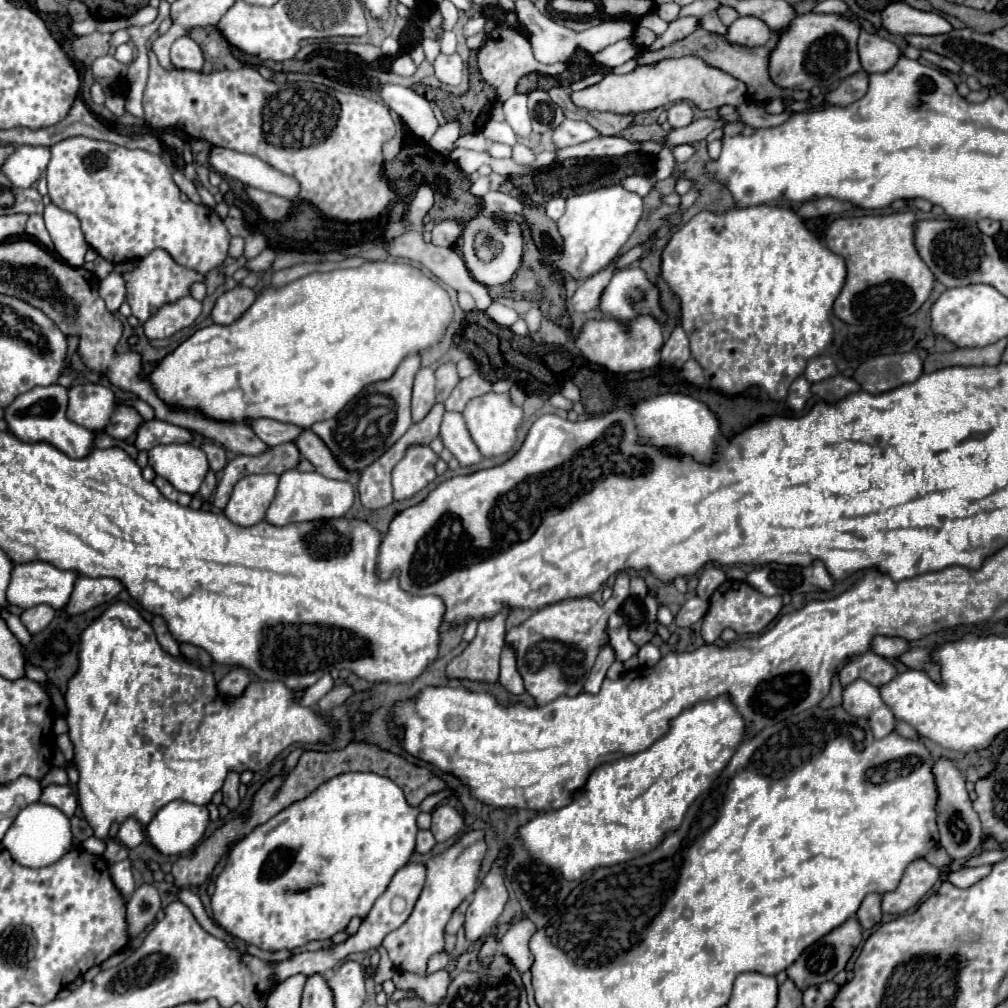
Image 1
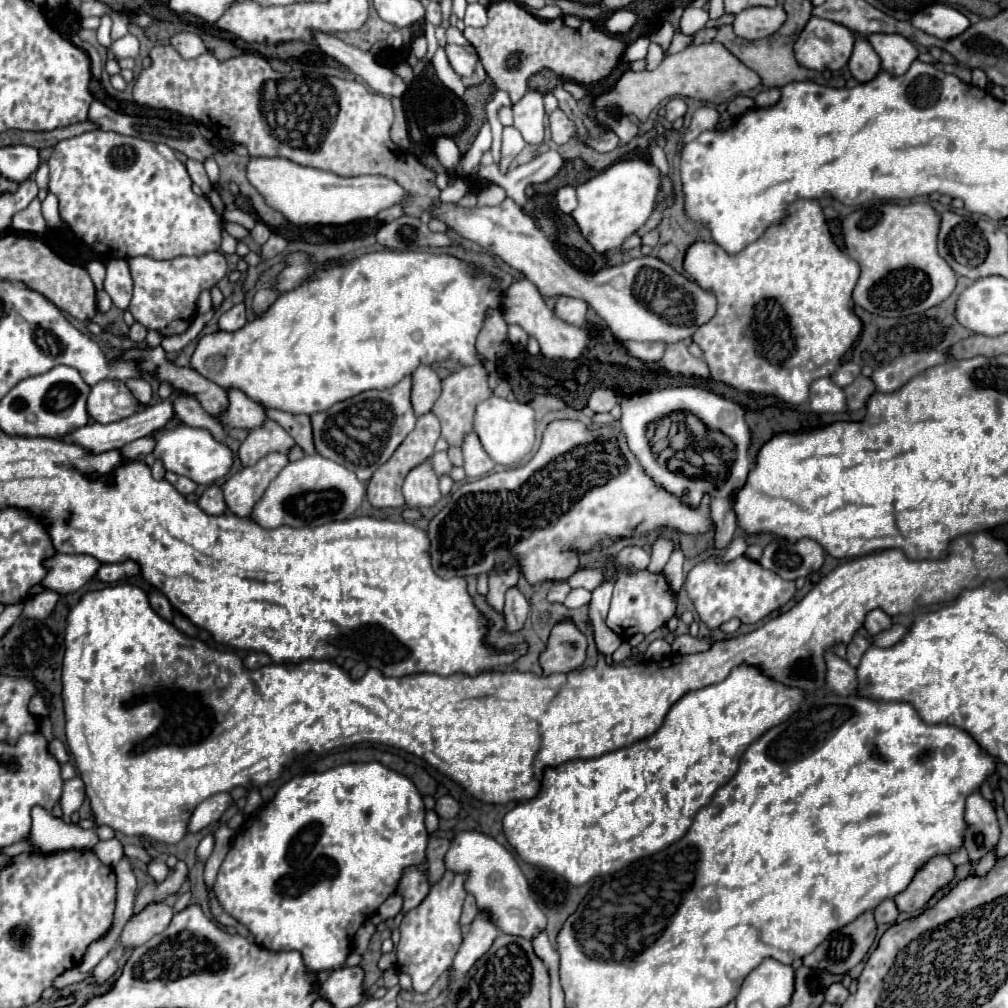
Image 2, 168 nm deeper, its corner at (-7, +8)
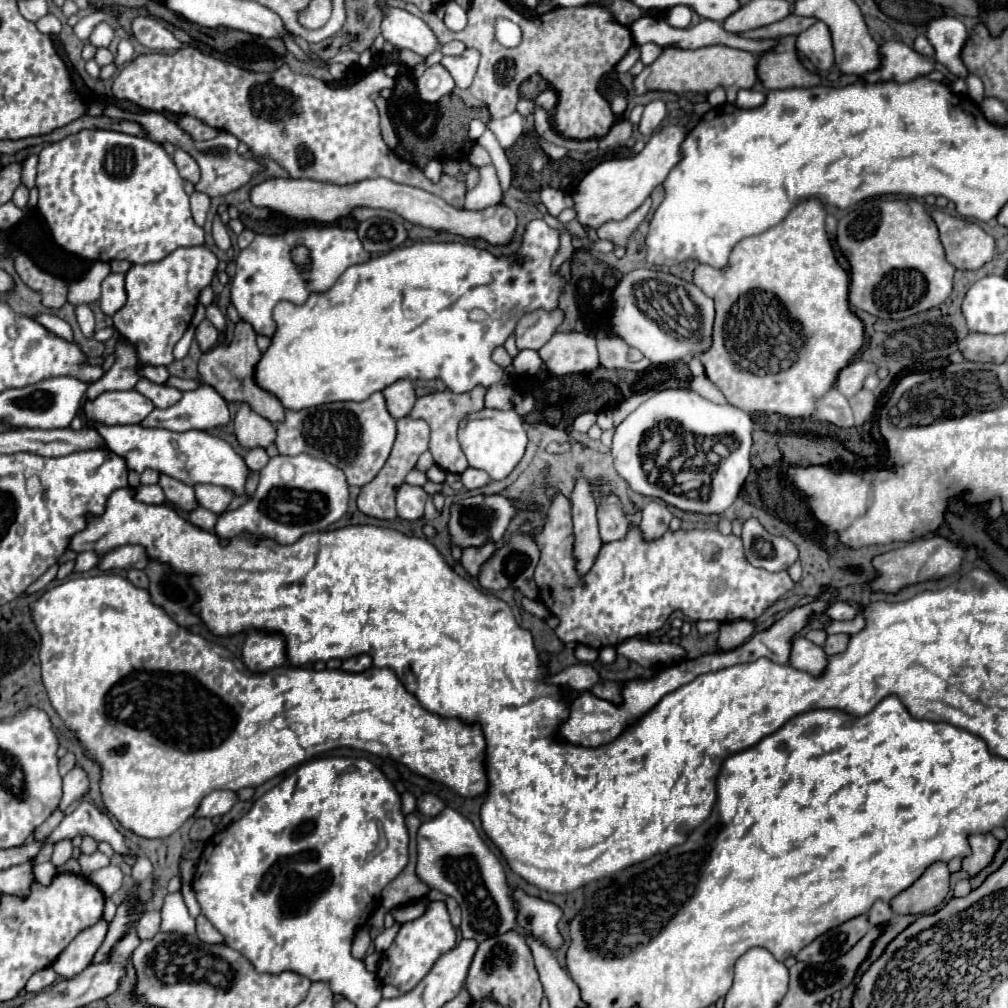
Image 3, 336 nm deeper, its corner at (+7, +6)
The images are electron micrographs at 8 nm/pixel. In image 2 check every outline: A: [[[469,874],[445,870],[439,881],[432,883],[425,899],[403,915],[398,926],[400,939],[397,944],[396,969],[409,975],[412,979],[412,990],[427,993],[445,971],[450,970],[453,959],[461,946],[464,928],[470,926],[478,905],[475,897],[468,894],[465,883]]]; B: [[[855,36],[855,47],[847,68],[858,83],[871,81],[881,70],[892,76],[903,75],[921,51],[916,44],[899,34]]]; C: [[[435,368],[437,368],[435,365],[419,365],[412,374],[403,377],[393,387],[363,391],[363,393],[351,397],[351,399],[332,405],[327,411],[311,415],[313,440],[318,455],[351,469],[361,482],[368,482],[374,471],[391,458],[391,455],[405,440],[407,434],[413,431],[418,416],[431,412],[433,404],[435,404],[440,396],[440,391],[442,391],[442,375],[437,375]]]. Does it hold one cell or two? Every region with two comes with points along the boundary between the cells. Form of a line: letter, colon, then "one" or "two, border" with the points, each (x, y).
A: two, border (467, 893), (459, 917), (459, 924), (463, 928)
B: two, border (866, 36), (866, 41), (880, 60), (882, 69)
C: two, border (412, 374), (410, 403), (412, 410), (417, 416)

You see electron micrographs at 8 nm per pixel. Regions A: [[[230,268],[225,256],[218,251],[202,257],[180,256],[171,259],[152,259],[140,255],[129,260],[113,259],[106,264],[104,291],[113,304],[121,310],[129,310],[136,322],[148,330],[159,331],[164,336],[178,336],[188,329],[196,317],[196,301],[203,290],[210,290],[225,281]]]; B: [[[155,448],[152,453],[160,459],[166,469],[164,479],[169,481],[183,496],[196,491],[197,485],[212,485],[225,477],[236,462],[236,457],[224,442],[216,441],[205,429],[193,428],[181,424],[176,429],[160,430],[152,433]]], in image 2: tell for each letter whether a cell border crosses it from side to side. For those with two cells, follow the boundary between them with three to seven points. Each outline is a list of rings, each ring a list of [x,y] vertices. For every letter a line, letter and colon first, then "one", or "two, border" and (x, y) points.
A: two, border (127, 260), (126, 263), (133, 284), (128, 309)
B: two, border (166, 471), (170, 470), (176, 474), (187, 476), (197, 484)

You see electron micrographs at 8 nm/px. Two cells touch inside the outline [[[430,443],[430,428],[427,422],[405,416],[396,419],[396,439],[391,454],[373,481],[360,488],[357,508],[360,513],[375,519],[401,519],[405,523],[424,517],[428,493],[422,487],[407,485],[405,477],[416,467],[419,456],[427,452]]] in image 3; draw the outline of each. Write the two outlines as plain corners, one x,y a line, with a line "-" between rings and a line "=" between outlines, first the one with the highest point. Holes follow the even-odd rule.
405,416
396,419
396,439
391,454
383,465
381,471
373,481
360,488
357,498
357,508
360,513
375,519
386,519
391,521
397,519
396,493
397,489
404,483
405,477
416,467
419,456
427,452
430,443
430,428
427,422
=
402,483
396,493
398,519
406,523
423,518
427,496
422,487

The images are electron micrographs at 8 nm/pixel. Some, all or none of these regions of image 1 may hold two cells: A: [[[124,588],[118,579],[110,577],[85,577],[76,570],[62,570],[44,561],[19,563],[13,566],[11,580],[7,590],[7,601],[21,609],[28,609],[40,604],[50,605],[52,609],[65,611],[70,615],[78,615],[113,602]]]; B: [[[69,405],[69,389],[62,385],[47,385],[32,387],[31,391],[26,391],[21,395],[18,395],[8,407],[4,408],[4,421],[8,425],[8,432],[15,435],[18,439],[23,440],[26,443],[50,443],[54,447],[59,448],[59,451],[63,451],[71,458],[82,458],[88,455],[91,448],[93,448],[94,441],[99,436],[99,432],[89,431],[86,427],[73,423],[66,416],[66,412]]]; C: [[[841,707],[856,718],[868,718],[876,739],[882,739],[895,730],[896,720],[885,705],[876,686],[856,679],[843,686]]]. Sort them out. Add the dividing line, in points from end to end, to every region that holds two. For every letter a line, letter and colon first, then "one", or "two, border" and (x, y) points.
A: two, border (79, 575), (75, 579), (68, 601), (64, 605), (65, 607)
B: one
C: one

